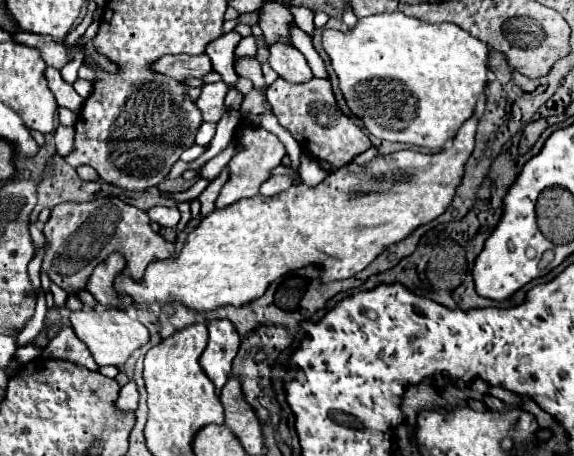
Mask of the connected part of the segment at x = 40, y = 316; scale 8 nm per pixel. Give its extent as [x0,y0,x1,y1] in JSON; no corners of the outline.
[18,293,46,347]

